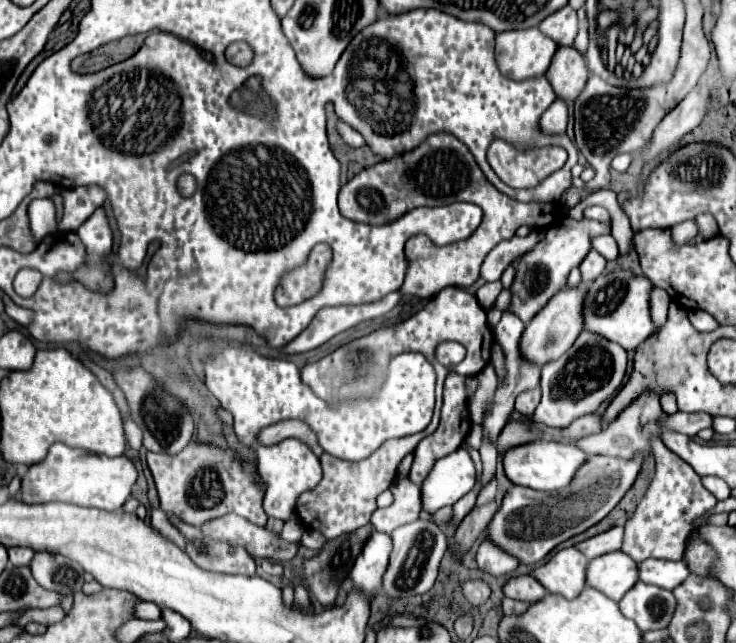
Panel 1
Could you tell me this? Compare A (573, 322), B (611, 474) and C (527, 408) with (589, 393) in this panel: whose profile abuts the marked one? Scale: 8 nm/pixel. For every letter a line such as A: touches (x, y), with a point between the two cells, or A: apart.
A: touches (564, 352)
B: apart
C: touches (539, 401)

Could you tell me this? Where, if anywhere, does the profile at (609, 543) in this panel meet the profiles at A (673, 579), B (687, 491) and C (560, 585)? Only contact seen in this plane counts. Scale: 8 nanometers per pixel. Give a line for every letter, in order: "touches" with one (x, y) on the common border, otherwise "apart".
A: apart
B: touches (623, 537)
C: touches (581, 552)

